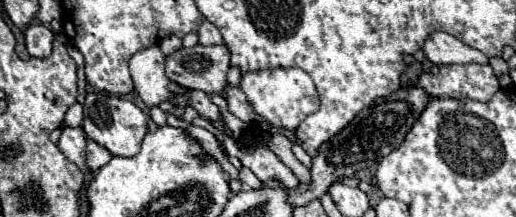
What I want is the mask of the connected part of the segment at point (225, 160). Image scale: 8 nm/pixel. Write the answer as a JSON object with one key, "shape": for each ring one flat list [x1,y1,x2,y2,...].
{"shape":[[193,124,193,126,189,126,189,128,185,130,185,134,189,134,189,138,193,138,195,142,199,142,201,148,203,148,205,152,209,152,209,154,221,164,221,168,227,172,227,176,229,176,231,180,241,180,241,178,239,178,239,170,229,162,229,156,221,150,221,146,217,144,215,136,213,136,209,130,199,128,199,126]]}

